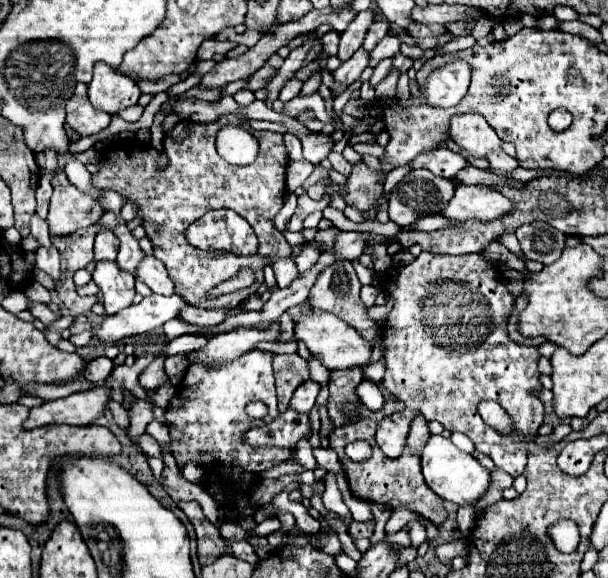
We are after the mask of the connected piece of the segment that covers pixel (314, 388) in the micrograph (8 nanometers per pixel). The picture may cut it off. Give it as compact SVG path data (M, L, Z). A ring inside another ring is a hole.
M309 379L309 381L305 381L305 383L301 383L301 385L297 387L297 391L295 391L293 397L291 397L289 407L291 407L293 411L297 411L299 415L305 415L305 413L309 413L309 411L313 409L315 399L317 399L317 393L319 393L319 385Z

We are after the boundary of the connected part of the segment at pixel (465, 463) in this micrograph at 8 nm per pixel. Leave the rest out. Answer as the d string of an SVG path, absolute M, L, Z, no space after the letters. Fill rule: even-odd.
M431 435L425 449L423 449L423 459L421 459L421 467L423 467L423 477L427 481L427 485L445 501L457 503L457 505L475 505L483 493L489 487L491 481L491 473L469 453L457 449L451 439L445 439L443 435Z

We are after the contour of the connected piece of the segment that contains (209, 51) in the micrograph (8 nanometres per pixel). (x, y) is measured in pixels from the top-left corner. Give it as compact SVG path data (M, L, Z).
M205 40L197 52L197 59L209 60L212 59L215 54L225 55L236 46L237 44L231 41Z

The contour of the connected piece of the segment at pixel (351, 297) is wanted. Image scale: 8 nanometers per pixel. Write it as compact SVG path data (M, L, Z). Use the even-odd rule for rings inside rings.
M337 261L319 275L317 283L313 285L313 289L309 293L309 303L311 303L313 311L329 311L329 313L337 315L349 327L355 327L357 333L363 335L367 341L375 343L377 337L379 337L379 329L377 329L375 321L371 321L367 317L367 307L363 305L363 301L359 297L359 291L361 291L361 283L359 283L359 279L355 275L353 265L349 261Z

